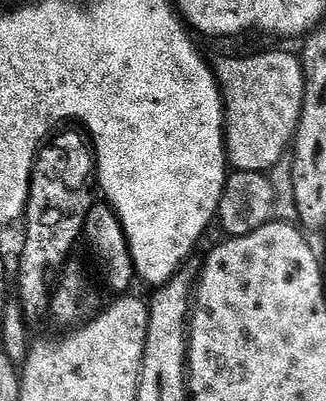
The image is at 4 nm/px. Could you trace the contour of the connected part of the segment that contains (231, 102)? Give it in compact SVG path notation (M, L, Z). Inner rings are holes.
M258 50L255 56L230 56L219 64L213 65L214 75L218 78L218 86L222 90L222 103L226 109L226 154L231 165L234 164L246 174L266 174L287 155L290 148L286 136L292 140L294 135L290 128L297 130L294 116L301 118L302 96L305 94L305 72L301 59L293 51L287 56L267 56L264 50Z

